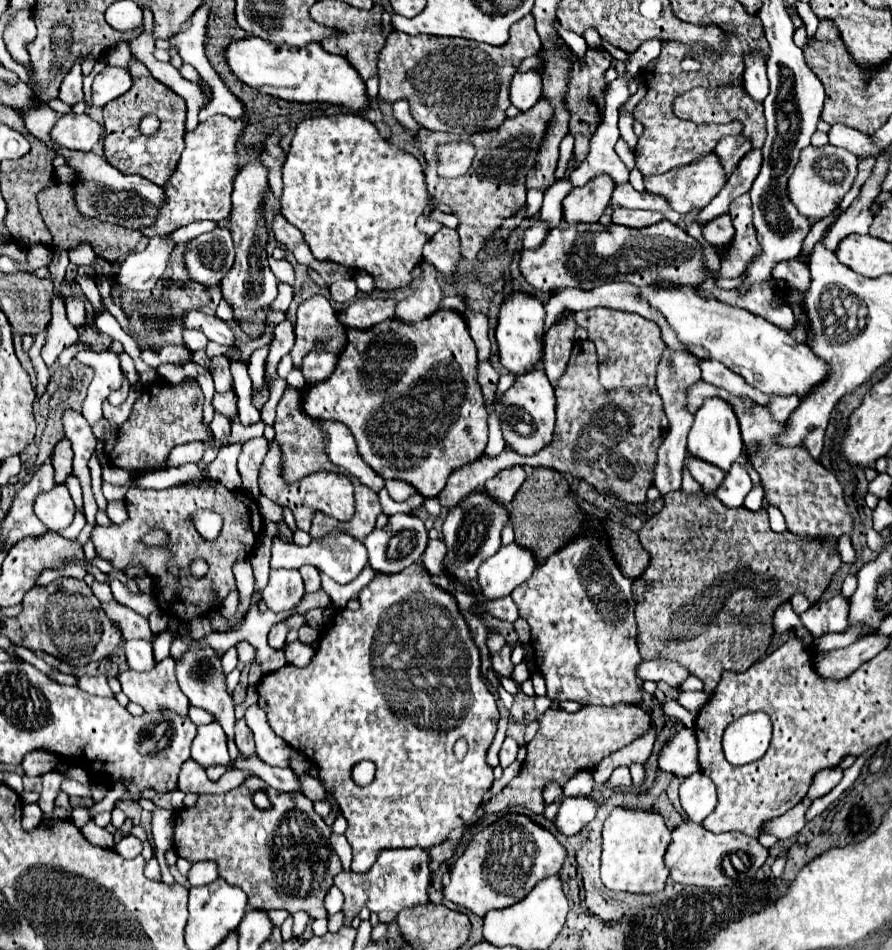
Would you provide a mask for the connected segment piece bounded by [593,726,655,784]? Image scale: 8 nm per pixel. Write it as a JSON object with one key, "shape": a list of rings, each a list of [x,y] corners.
{"shape":[[[651,726],[641,738],[637,738],[635,742],[631,742],[629,746],[621,748],[619,752],[607,756],[595,770],[593,770],[593,778],[597,784],[603,784],[611,772],[619,766],[631,766],[631,764],[645,764],[647,758],[651,756],[653,750],[653,740],[655,740],[655,726]]]}

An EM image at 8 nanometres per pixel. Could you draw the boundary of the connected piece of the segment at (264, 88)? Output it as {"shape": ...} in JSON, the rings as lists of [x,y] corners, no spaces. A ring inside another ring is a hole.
{"shape":[[[247,36],[245,40],[233,42],[225,50],[225,58],[241,82],[275,98],[289,102],[333,102],[355,110],[367,106],[365,84],[359,80],[359,74],[355,74],[355,68],[341,56],[325,52],[319,44],[309,44],[307,48],[283,48]]]}

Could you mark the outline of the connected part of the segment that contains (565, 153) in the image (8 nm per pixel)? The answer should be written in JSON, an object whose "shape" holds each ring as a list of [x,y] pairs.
{"shape":[[[567,133],[564,136],[559,146],[560,156],[559,156],[557,168],[554,174],[556,180],[563,179],[568,167],[568,162],[573,153],[573,148],[574,148],[574,138],[573,136],[571,136],[571,134]]]}

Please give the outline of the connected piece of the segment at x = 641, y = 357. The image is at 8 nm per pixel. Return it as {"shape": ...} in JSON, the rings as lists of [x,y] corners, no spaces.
{"shape":[[[591,308],[575,314],[575,322],[581,328],[589,330],[589,340],[597,348],[601,384],[605,388],[621,386],[647,386],[655,388],[657,364],[661,362],[665,344],[659,334],[659,326],[637,316],[611,308]]]}

